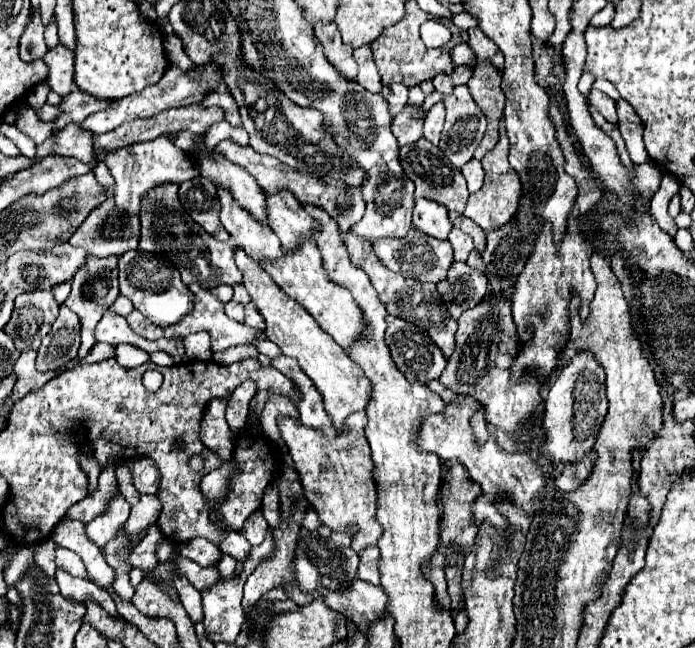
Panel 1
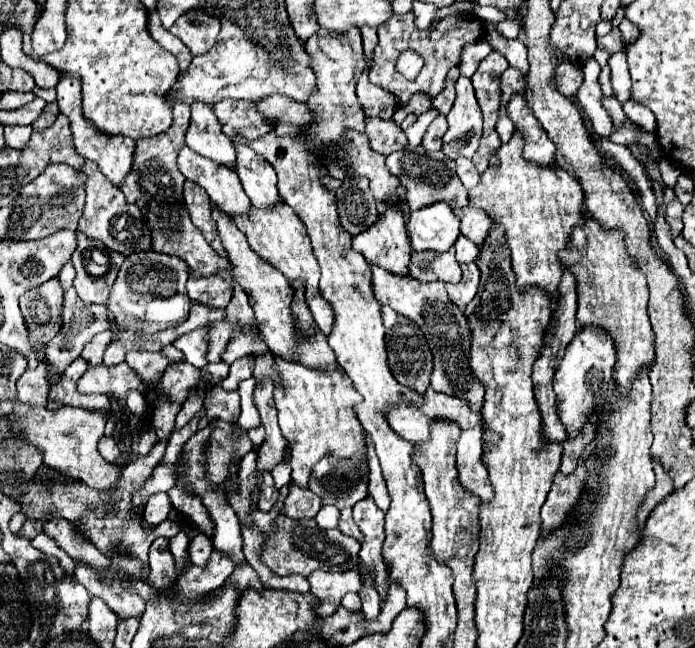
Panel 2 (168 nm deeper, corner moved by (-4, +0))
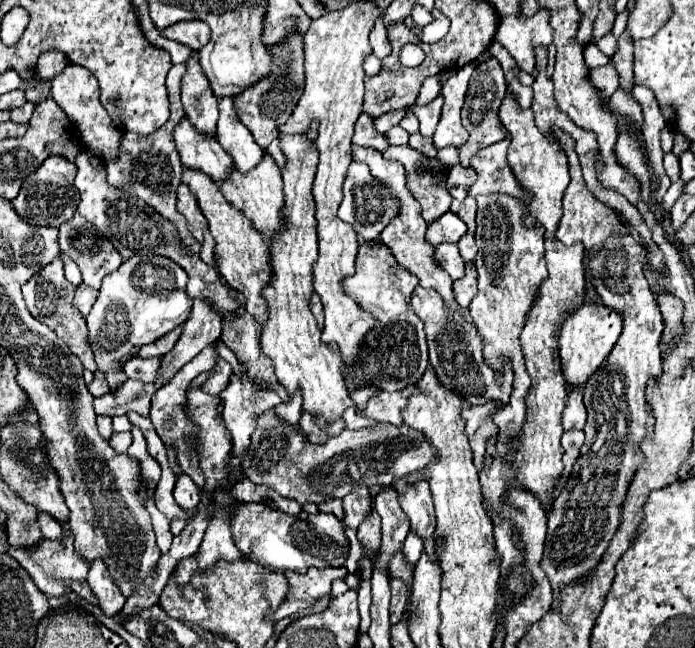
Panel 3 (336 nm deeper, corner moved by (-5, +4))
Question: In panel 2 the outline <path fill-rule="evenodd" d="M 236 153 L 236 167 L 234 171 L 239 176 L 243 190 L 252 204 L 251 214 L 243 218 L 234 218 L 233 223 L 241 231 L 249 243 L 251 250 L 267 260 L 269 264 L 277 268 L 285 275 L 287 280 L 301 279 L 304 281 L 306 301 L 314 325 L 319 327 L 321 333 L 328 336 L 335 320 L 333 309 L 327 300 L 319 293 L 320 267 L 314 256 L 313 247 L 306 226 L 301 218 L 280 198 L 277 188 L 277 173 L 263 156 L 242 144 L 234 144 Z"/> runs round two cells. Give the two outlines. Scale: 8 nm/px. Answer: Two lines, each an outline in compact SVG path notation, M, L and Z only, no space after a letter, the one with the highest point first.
M234 144L236 167L246 196L252 207L272 208L280 204L282 198L277 188L277 173L263 156L242 144Z
M285 201L272 208L252 207L251 214L244 215L243 218L234 218L233 223L246 236L251 250L282 272L287 280L304 281L307 306L311 311L314 325L319 327L321 333L328 336L335 320L333 309L319 293L320 267L314 256L306 226L293 208L290 208Z

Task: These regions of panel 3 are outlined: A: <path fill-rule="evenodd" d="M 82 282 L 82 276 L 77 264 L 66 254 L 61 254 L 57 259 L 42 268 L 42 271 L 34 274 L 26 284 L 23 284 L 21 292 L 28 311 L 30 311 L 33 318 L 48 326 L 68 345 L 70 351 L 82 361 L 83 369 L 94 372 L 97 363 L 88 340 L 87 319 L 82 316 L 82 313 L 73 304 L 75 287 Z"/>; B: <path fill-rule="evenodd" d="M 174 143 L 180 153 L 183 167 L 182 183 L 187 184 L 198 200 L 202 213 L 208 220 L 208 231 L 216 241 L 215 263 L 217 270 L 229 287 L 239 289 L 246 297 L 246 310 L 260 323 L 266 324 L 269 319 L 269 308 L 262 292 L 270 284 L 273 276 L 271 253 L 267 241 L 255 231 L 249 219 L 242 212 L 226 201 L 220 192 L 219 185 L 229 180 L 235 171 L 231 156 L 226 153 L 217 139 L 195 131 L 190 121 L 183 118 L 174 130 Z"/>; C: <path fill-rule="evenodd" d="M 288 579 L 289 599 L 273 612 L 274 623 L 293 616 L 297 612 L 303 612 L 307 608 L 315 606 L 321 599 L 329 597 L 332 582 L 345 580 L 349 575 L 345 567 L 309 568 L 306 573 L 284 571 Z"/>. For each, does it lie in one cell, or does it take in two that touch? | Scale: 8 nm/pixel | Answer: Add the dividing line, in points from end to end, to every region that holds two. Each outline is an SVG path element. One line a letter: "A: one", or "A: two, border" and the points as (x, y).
A: two, border (58, 257), (61, 259), (64, 276), (74, 287)
B: two, border (183, 168), (200, 171), (219, 184)
C: one

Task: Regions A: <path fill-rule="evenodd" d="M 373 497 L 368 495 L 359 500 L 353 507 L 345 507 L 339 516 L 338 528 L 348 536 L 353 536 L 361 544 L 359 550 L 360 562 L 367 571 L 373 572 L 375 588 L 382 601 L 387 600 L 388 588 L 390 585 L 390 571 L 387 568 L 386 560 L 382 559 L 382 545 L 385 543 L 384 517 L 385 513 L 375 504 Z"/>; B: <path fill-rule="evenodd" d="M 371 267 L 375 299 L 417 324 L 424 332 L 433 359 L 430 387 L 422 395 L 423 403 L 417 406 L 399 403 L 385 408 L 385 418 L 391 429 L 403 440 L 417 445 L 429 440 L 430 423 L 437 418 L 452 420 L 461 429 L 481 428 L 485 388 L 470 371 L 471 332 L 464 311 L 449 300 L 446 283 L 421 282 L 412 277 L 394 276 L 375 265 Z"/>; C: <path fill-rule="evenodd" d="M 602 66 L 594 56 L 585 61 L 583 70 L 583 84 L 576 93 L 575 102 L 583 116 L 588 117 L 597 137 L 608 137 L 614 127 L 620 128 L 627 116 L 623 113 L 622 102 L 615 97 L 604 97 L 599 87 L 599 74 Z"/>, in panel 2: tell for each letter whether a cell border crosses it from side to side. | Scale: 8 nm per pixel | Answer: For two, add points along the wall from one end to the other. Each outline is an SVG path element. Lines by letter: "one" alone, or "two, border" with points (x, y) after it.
A: two, border (352, 507), (351, 515), (361, 534), (360, 543)
B: two, border (430, 387), (436, 391), (460, 397), (470, 408), (481, 413)
C: two, border (604, 97), (601, 100), (601, 104), (611, 119), (613, 127)

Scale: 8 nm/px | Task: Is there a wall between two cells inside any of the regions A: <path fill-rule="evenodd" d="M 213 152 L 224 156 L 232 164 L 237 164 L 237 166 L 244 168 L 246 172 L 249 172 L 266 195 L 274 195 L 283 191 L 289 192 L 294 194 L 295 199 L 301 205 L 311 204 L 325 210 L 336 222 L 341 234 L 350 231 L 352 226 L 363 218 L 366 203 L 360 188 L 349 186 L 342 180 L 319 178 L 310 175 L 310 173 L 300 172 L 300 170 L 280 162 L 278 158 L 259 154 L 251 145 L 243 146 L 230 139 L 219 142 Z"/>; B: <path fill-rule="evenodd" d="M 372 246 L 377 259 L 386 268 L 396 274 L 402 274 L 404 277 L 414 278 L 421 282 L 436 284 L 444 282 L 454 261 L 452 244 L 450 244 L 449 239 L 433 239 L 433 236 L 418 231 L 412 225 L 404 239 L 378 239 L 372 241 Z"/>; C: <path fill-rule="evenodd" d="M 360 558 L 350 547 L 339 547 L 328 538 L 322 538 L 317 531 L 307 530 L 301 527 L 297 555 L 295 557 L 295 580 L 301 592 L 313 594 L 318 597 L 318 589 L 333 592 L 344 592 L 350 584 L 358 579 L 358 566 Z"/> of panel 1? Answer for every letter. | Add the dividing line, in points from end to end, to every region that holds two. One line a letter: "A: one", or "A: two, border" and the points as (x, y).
A: one
B: one
C: one

